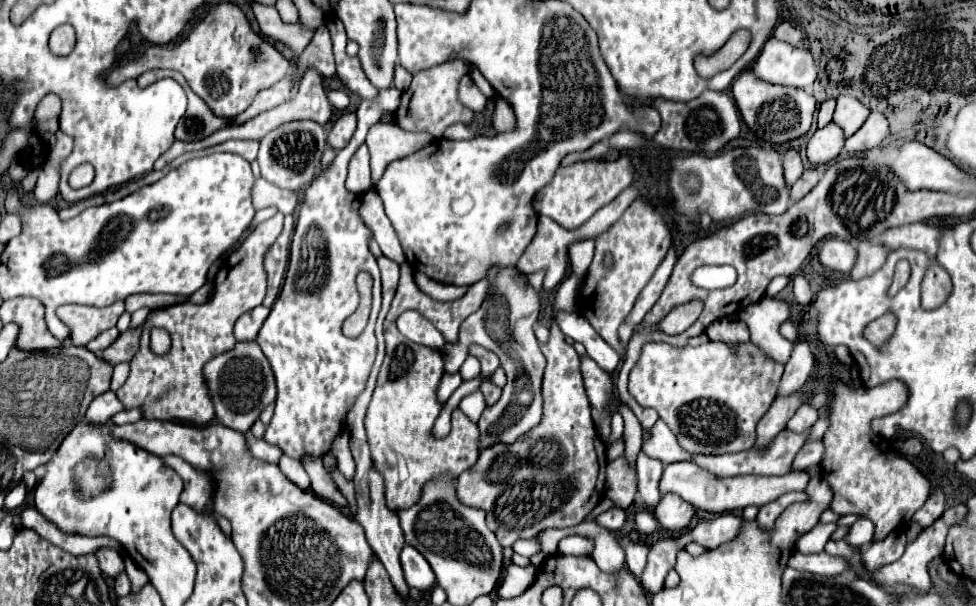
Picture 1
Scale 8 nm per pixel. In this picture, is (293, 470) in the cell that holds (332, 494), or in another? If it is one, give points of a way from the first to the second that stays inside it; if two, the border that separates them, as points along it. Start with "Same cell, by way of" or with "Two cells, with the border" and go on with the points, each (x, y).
Two cells, with the border (304, 464), (303, 467), (306, 469), (306, 472), (308, 473), (308, 476), (311, 480), (310, 490)

